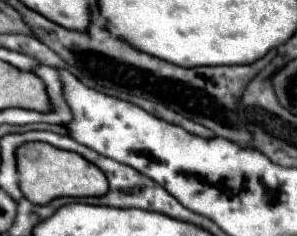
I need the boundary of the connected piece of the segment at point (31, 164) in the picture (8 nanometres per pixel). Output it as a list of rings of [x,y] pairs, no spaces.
[[[26,142],[16,150],[18,186],[32,204],[46,204],[58,196],[102,196],[108,192],[106,176],[76,152],[54,148],[46,142]]]

